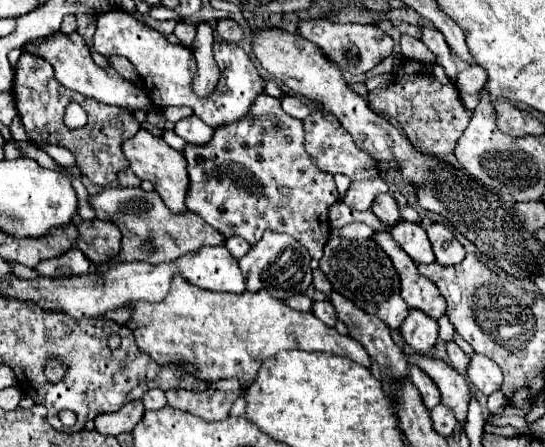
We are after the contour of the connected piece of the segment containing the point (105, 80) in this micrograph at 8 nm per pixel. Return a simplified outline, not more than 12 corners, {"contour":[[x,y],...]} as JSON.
{"contour":[[55,32],[23,50],[47,60],[69,90],[145,110],[149,96],[99,68],[85,38]]}

